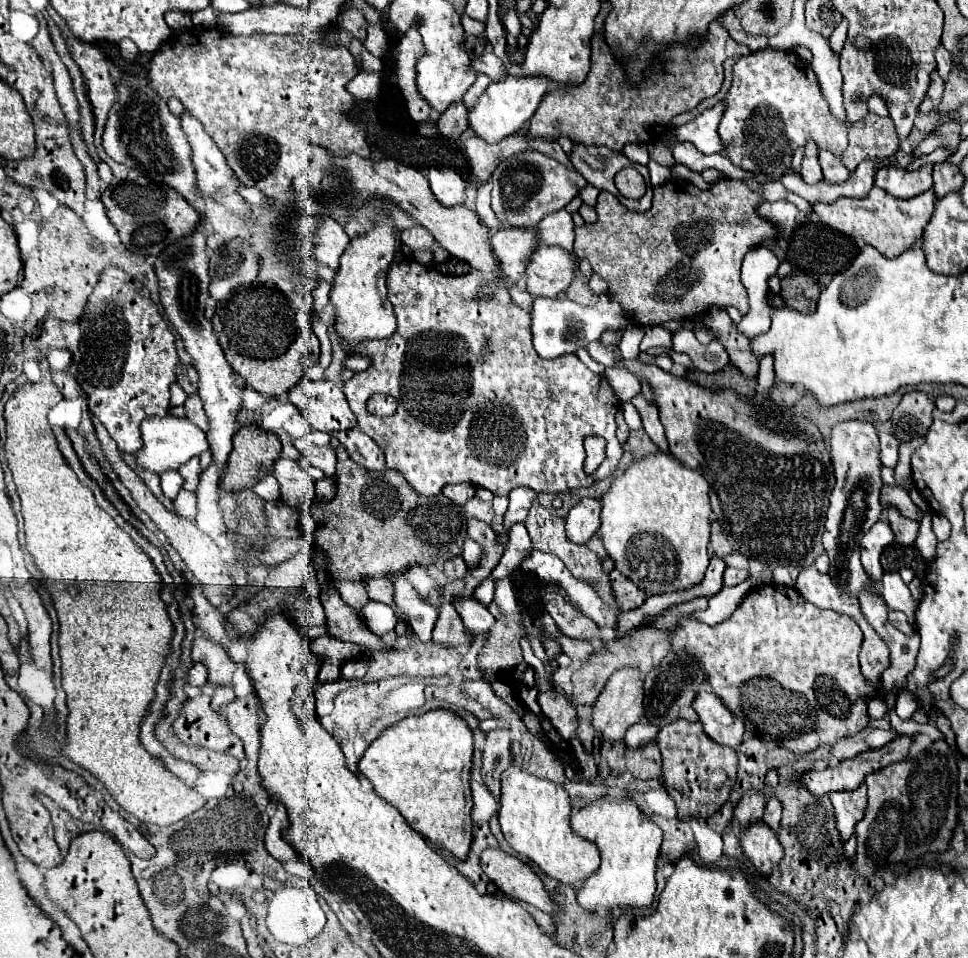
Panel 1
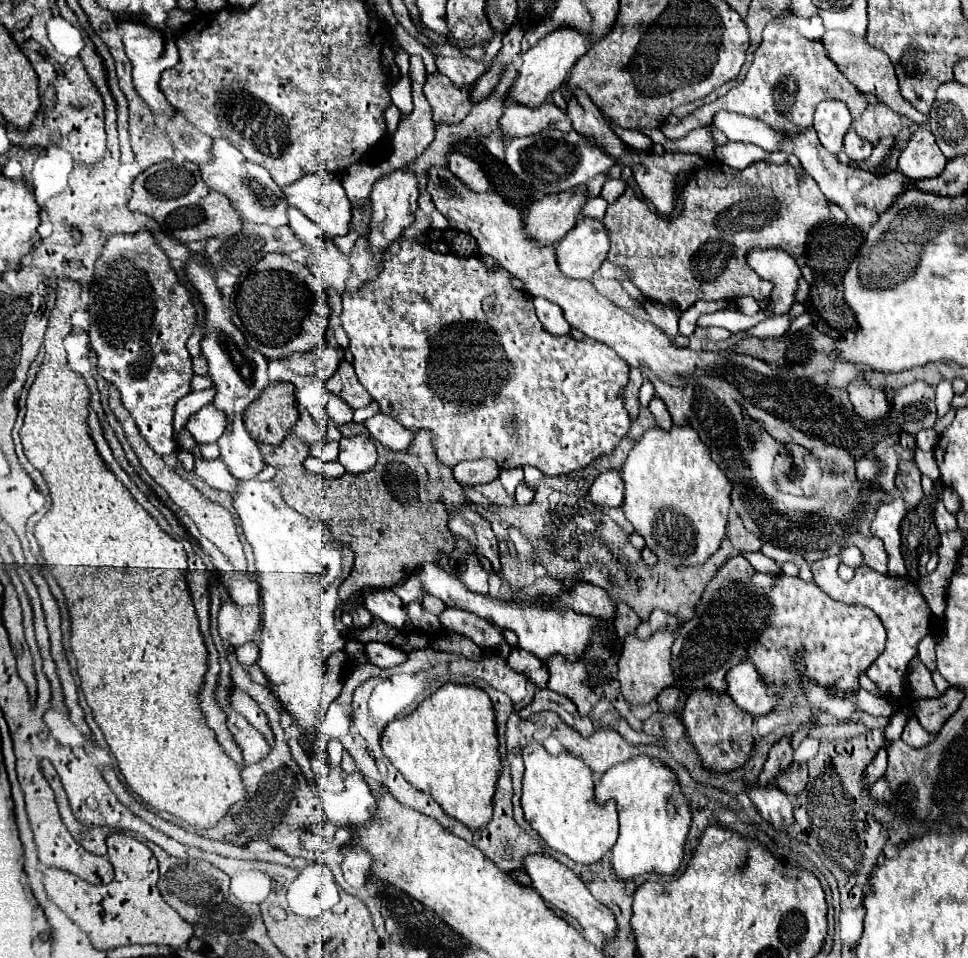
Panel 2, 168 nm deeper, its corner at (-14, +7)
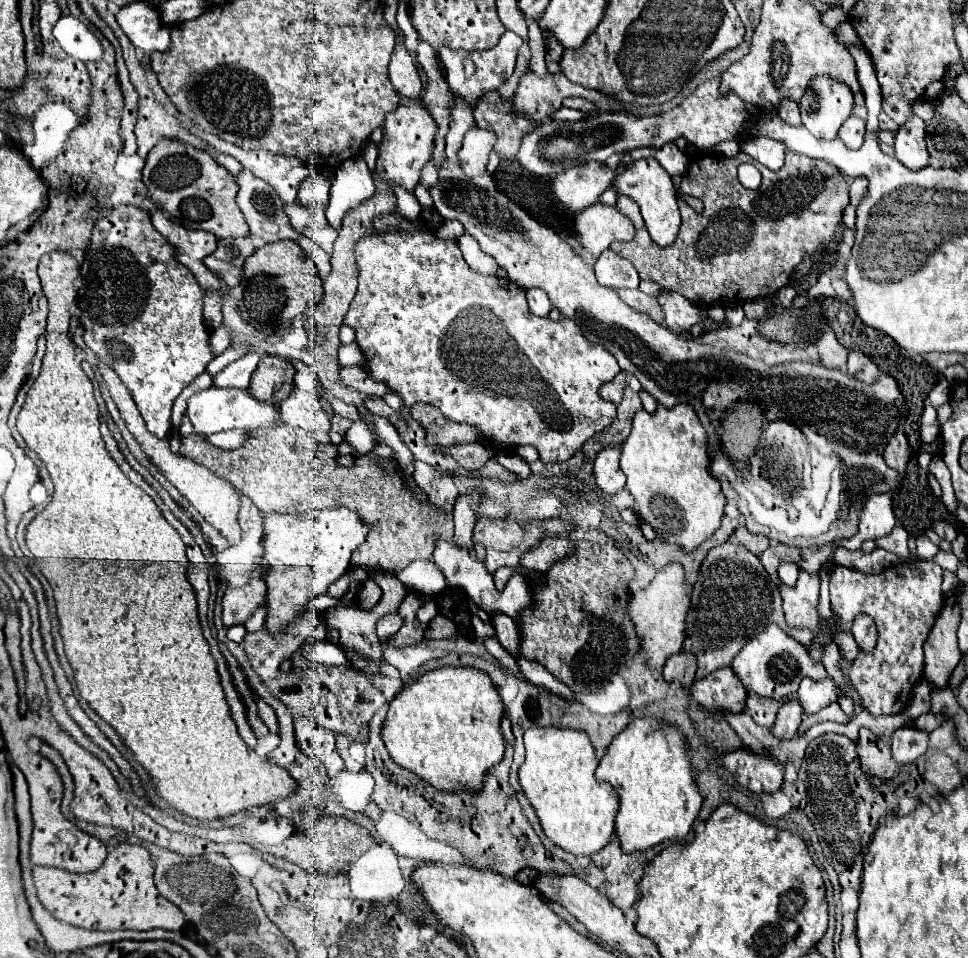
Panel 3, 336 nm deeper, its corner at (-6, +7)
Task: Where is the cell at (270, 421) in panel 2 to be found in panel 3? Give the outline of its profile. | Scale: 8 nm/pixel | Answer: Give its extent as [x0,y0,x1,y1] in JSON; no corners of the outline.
[249,356,295,404]

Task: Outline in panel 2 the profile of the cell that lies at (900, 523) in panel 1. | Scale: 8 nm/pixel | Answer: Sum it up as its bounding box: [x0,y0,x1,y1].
[895,460,923,508]

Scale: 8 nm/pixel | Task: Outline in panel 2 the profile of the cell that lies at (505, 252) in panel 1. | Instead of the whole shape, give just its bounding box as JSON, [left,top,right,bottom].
[525,186,587,244]

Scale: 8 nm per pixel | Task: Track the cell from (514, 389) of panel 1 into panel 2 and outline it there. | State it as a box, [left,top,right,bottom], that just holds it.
[341,240,631,476]

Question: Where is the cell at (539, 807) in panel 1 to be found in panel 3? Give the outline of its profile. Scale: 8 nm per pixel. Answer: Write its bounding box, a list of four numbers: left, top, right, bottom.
[519,726,619,856]

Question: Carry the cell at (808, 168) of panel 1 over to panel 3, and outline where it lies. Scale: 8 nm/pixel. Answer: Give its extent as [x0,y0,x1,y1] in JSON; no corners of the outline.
[799,76,851,140]

